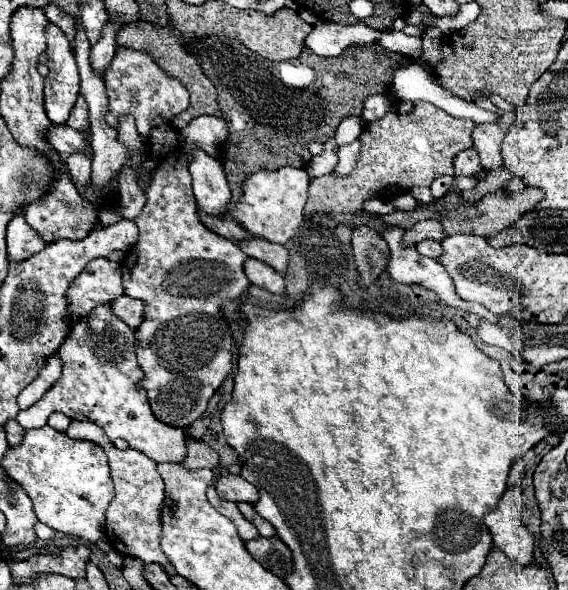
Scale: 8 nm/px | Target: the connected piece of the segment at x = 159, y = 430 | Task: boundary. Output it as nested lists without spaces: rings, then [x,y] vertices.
[[[109,304],[93,308],[85,320],[79,320],[73,326],[59,348],[63,372],[57,384],[53,384],[53,388],[49,388],[49,392],[45,392],[45,396],[29,410],[19,412],[17,422],[25,430],[33,430],[45,426],[53,412],[63,412],[71,420],[89,420],[101,426],[111,440],[127,440],[131,448],[143,452],[157,464],[183,462],[187,456],[185,432],[159,422],[149,408],[147,394],[135,388],[135,382],[143,376],[135,358],[135,342],[135,330],[113,316]]]

